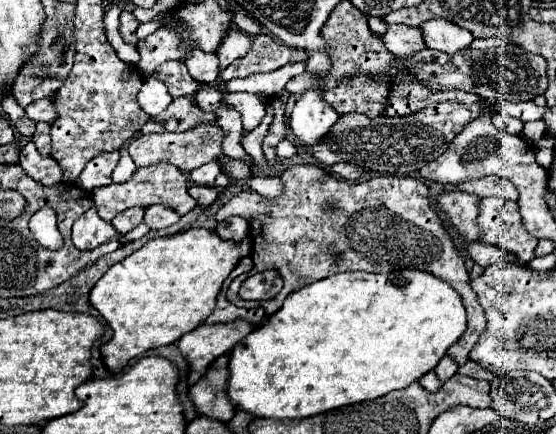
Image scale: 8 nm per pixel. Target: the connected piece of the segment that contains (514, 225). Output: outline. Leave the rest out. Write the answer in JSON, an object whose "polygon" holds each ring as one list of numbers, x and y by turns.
{"polygon":[[483,198,479,204,479,226,483,232,481,242,499,246,523,264,535,256,539,240,525,230,517,202]]}

